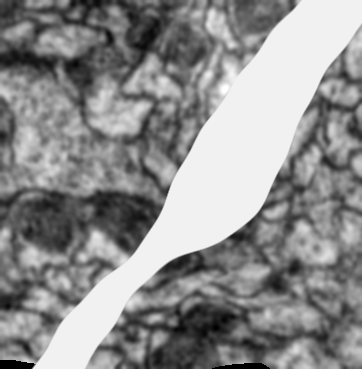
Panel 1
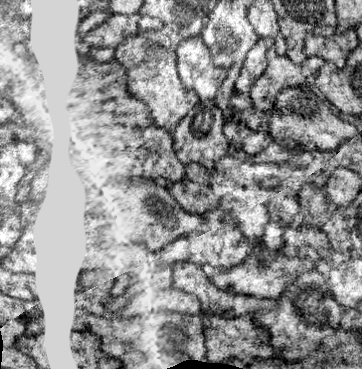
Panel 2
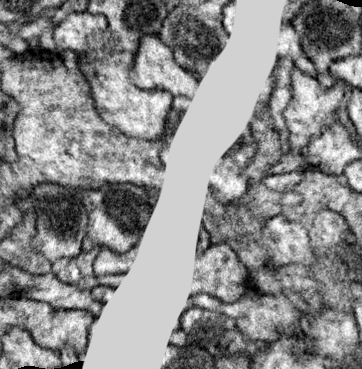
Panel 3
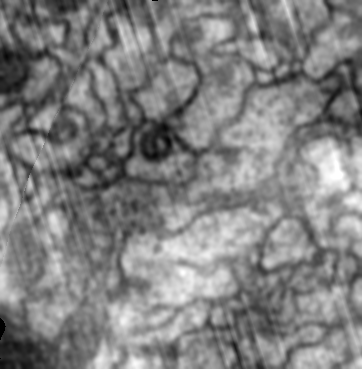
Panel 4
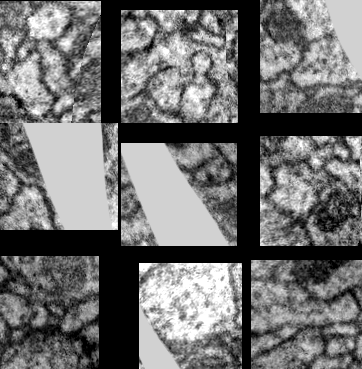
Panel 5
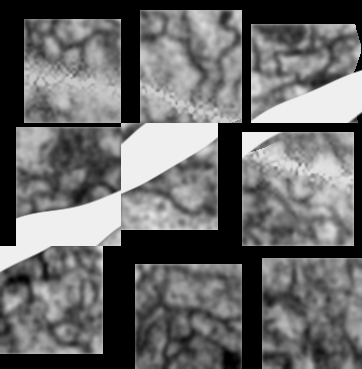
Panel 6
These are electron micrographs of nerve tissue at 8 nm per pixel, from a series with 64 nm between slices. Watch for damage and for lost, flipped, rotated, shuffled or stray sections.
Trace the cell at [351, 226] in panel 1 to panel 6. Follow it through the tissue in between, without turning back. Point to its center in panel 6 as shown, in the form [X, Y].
[327, 231]

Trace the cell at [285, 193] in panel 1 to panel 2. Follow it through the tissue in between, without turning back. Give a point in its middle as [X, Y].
[256, 141]

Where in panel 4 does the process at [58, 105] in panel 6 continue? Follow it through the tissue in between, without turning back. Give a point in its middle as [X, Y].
[242, 159]

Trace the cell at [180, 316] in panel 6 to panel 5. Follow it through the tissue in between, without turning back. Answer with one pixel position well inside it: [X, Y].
[338, 346]

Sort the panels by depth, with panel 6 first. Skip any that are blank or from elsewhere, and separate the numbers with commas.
6, 4, 2, 5, 3, 1

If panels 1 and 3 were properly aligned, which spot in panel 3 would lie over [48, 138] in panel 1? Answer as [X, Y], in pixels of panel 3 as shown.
[54, 129]

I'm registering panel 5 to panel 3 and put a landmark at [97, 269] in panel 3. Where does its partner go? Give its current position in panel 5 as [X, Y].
[352, 318]

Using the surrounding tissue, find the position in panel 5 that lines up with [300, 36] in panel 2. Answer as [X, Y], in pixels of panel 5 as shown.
[2, 40]

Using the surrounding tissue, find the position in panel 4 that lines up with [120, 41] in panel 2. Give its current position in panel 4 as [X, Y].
[252, 66]

